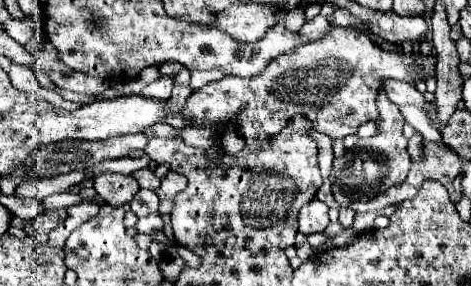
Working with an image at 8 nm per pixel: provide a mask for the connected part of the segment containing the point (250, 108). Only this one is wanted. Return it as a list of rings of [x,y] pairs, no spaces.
[[[332,26],[332,32],[324,40],[298,48],[298,52],[278,56],[278,60],[274,60],[254,78],[224,76],[218,82],[206,84],[200,92],[194,92],[186,100],[182,112],[186,116],[192,114],[194,118],[208,118],[204,126],[210,130],[216,128],[218,120],[226,124],[236,120],[250,148],[268,142],[298,112],[316,114],[316,120],[320,120],[324,132],[330,138],[340,140],[356,134],[362,122],[376,120],[378,80],[394,79],[410,84],[426,82],[428,78],[436,76],[436,64],[438,58],[434,54],[422,56],[420,52],[406,54],[402,50],[386,50],[370,42],[368,36],[354,28]]]

